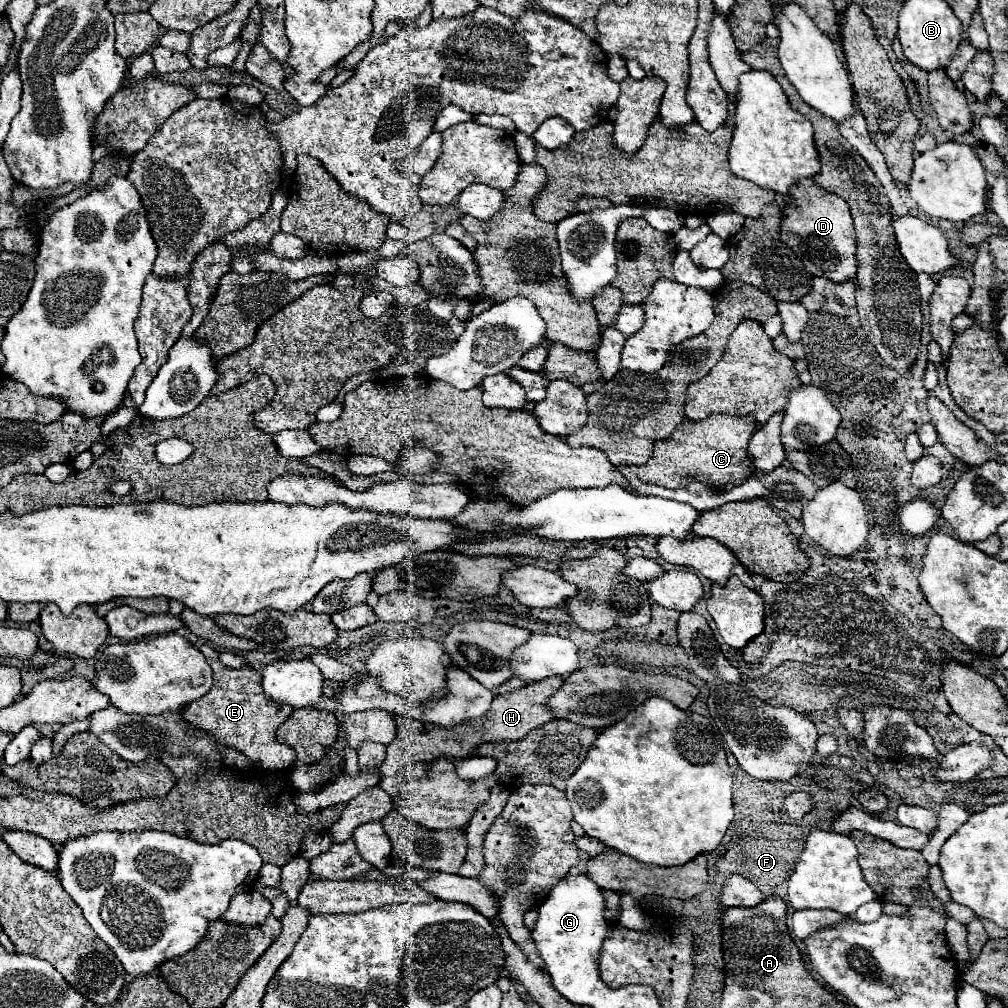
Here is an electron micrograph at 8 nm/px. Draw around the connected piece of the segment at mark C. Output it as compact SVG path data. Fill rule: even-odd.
M711 414L705 420L683 420L675 432L655 444L649 462L639 466L637 476L641 482L659 484L663 488L683 488L698 480L722 492L733 490L751 476L751 458L747 456L747 444L755 432L753 416L729 416Z

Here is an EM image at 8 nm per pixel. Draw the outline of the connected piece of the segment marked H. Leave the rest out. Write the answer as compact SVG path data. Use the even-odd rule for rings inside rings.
M549 678L549 680L535 682L535 684L527 684L509 696L495 696L491 710L485 716L481 716L477 720L467 720L451 730L435 726L435 724L411 720L411 718L397 714L395 716L397 718L397 736L387 746L387 756L379 770L383 776L393 776L399 770L403 770L405 766L411 766L417 762L429 762L429 760L435 760L445 754L451 758L471 758L475 748L485 742L521 740L521 738L525 738L525 734L529 730L553 720L549 698L553 696L553 692L557 692L561 688L561 684L565 684L565 680L567 678Z

